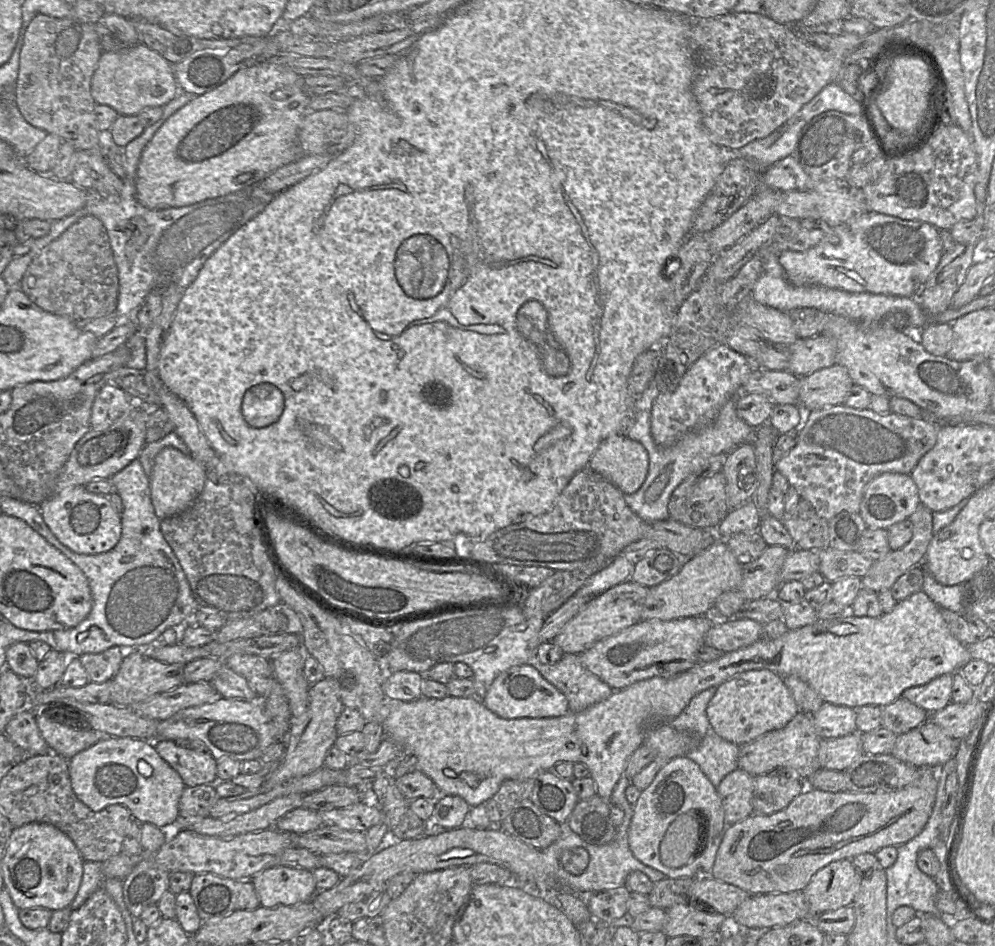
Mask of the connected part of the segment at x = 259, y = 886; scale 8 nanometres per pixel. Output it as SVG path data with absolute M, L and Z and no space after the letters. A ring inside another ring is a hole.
M299 867L267 868L251 881L261 906L266 908L309 901L318 892L312 871Z

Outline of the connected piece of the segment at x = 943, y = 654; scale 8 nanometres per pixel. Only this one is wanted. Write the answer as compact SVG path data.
M921 590L898 602L891 612L880 617L846 616L818 620L811 625L788 630L777 639L762 637L747 647L725 652L716 660L698 663L677 675L656 676L615 690L607 699L577 713L549 718L504 719L474 697L448 695L435 699L422 696L410 702L385 697L379 710L379 723L383 726L384 737L391 738L416 757L415 769L433 781L440 795L459 796L470 807L484 804L507 780L535 778L563 761L585 764L596 783L596 793L611 804L613 789L624 775L628 759L643 744L646 730L671 721L694 696L710 687L718 687L739 673L770 670L781 677L795 675L812 687L824 702L854 708L888 705L900 698L906 689L924 685L943 674L960 671L971 659L967 646L951 634L940 608Z

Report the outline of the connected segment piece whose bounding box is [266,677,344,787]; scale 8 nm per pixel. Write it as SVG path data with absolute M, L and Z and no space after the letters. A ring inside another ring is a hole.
M324 677L308 689L308 706L298 717L291 718L287 735L287 748L280 767L266 781L266 787L274 787L286 781L305 776L324 766L328 750L334 746L337 737L336 722L343 710L340 688L336 680Z

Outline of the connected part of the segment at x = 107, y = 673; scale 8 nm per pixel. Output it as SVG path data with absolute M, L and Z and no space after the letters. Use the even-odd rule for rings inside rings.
M111 647L98 654L81 655L79 657L79 661L81 662L81 664L83 665L84 669L87 672L89 682L103 683L111 680L120 669L122 660L124 659L127 649L134 649L134 648Z

